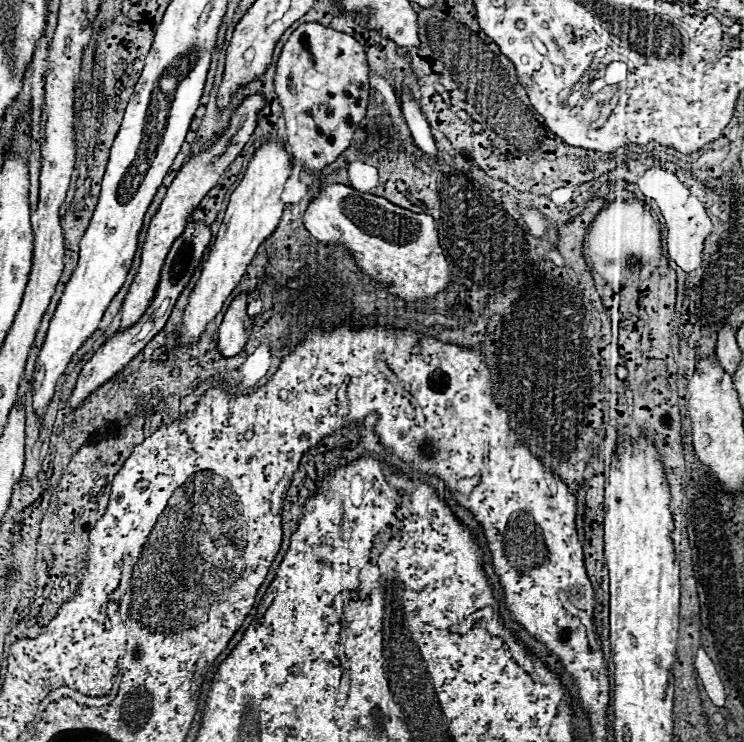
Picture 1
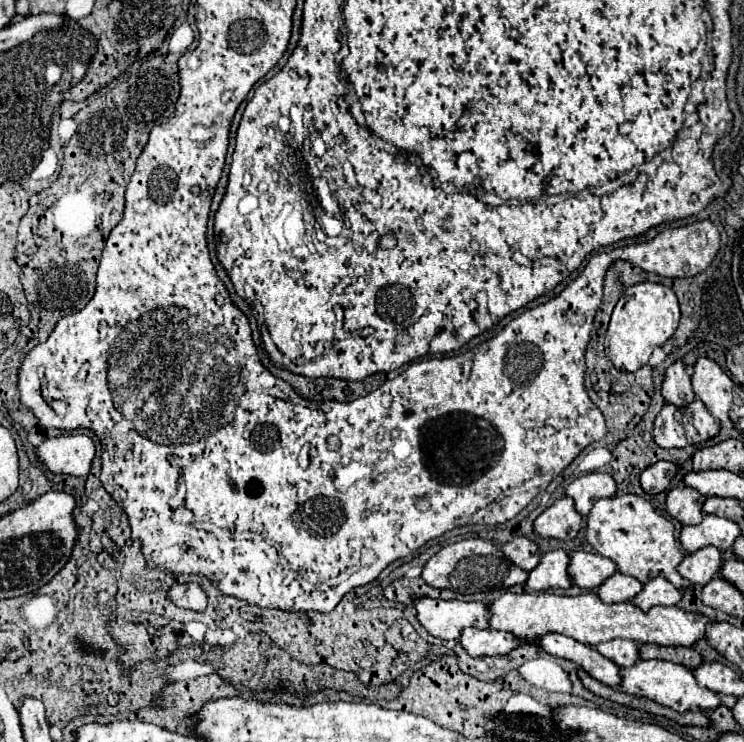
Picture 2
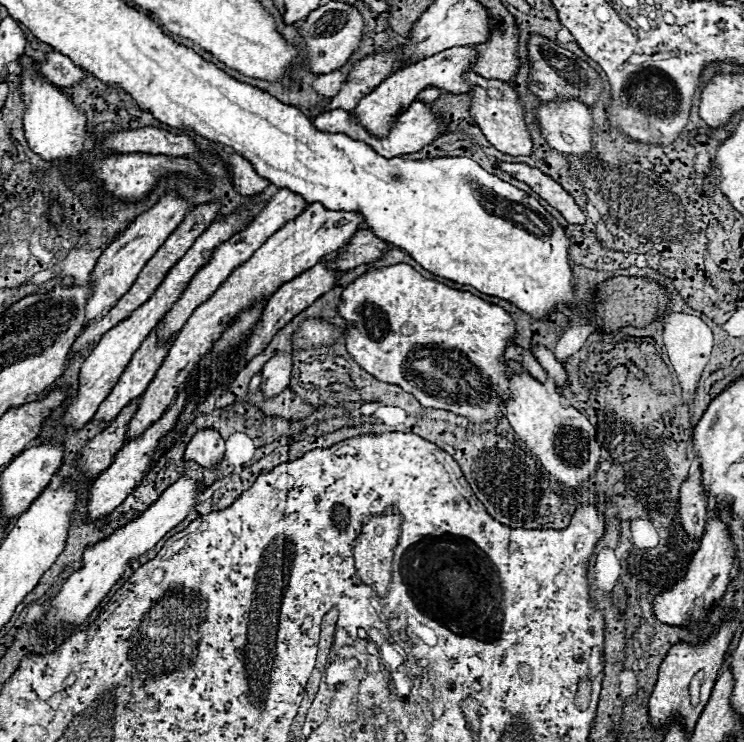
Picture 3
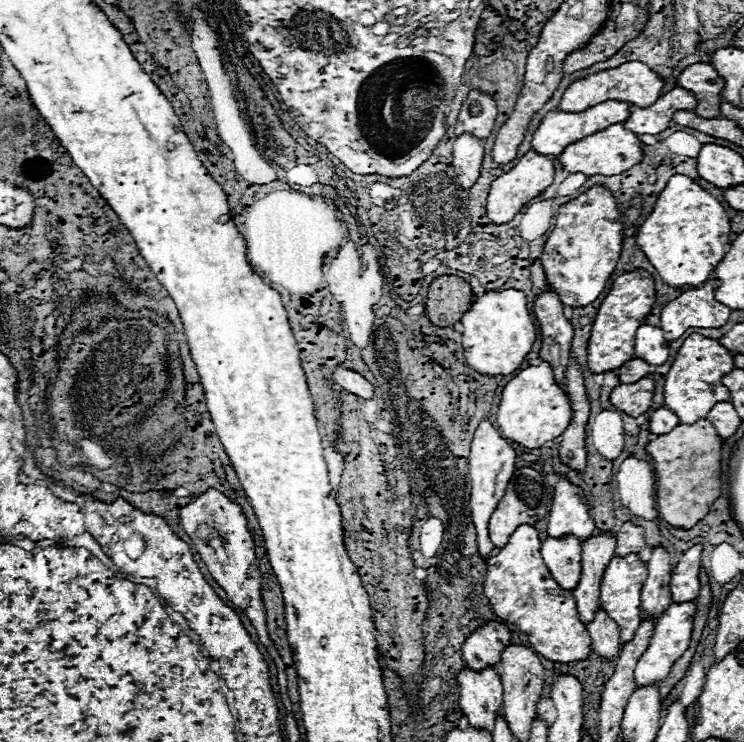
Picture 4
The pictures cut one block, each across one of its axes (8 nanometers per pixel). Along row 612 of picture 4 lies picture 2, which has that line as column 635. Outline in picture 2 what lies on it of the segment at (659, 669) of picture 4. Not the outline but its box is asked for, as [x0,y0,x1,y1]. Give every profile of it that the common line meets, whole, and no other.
[620,660,720,712]

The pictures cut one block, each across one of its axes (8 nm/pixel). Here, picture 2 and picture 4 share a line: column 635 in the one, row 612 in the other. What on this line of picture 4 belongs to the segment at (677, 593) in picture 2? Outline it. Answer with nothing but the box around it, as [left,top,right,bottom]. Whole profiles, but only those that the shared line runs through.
[588,610,622,660]

